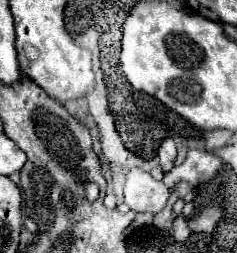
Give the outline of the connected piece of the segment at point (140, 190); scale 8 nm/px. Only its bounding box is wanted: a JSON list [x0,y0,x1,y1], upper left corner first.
[124,168,170,214]

